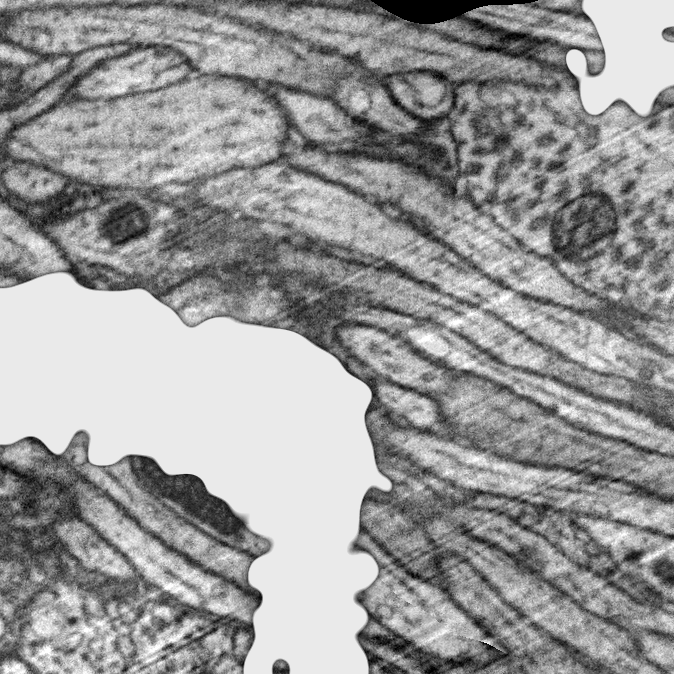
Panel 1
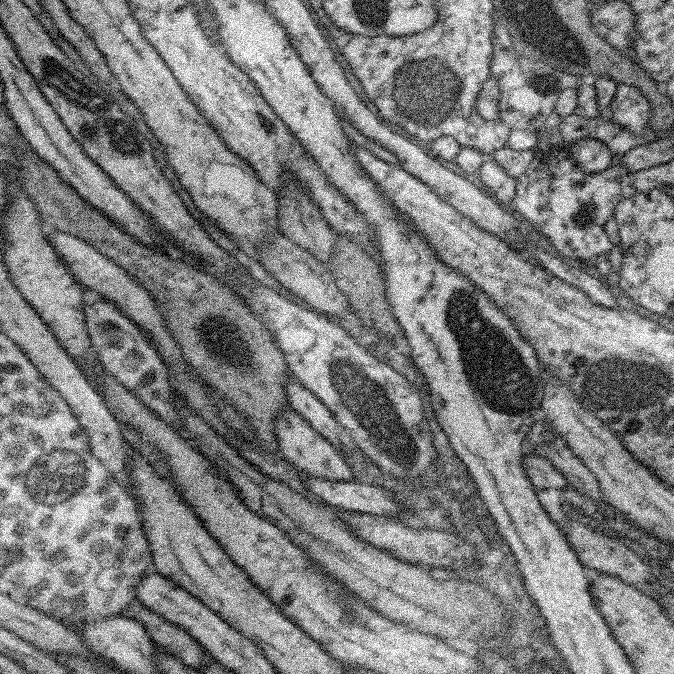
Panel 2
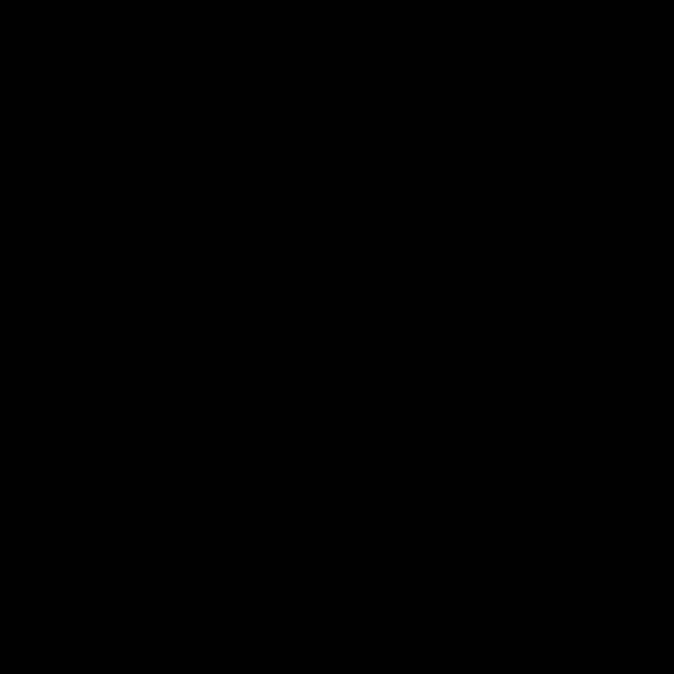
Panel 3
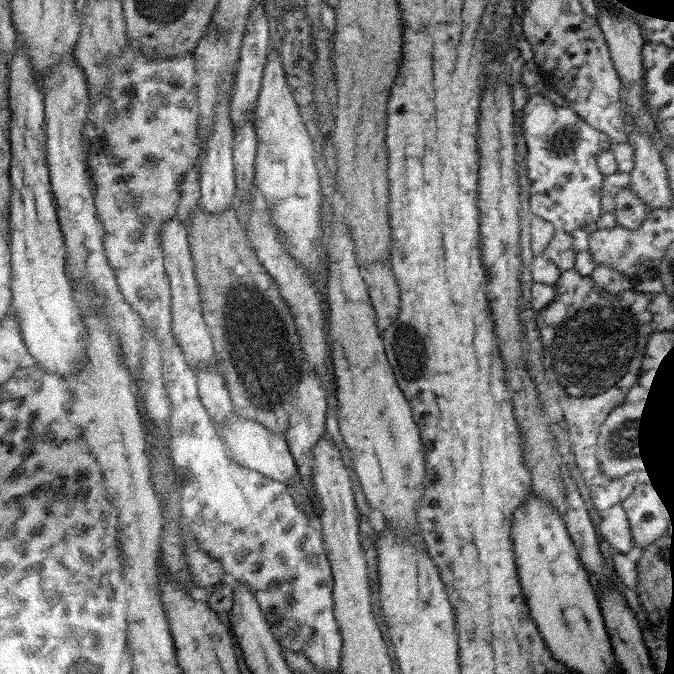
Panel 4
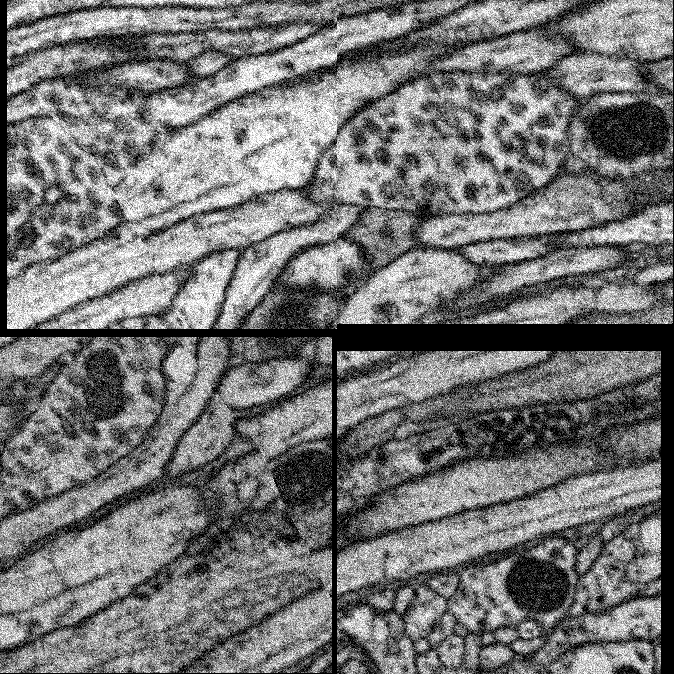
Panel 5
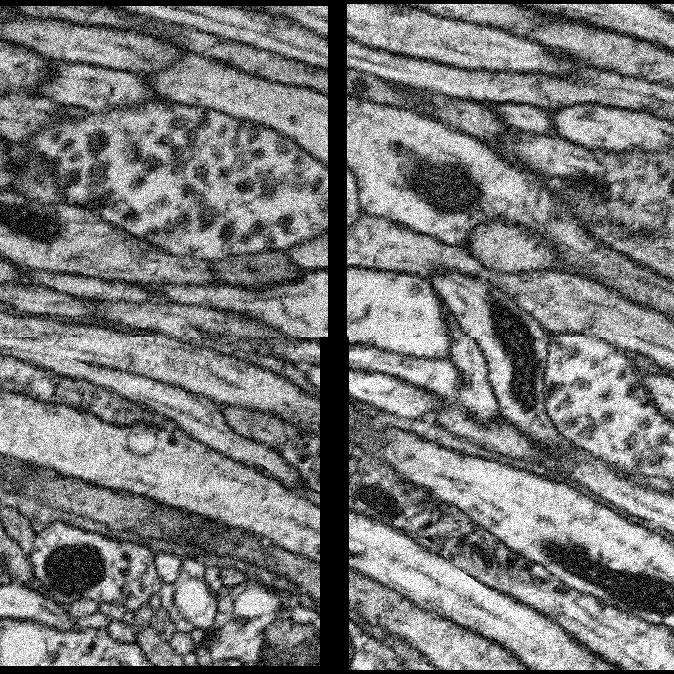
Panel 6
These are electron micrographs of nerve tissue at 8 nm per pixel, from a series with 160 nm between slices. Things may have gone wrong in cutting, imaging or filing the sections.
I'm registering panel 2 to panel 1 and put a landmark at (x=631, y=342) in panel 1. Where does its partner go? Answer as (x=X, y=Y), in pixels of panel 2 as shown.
(x=50, y=351)

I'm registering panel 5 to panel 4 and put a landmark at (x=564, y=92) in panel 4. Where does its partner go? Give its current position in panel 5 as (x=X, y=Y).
(x=581, y=574)

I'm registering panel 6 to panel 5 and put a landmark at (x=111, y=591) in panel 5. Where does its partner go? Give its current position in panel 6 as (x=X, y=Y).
(x=595, y=585)

